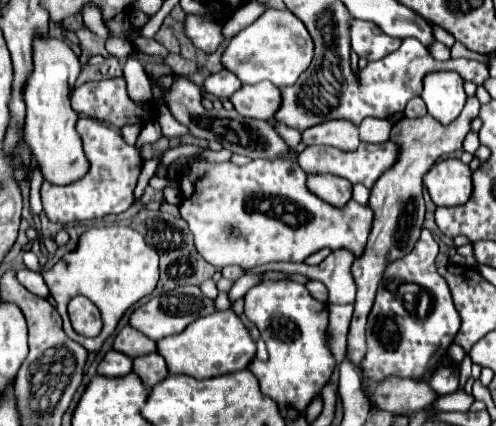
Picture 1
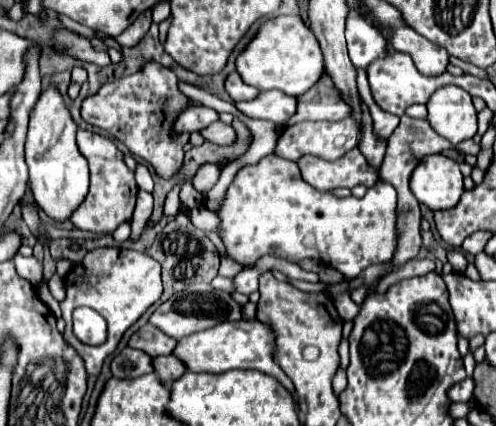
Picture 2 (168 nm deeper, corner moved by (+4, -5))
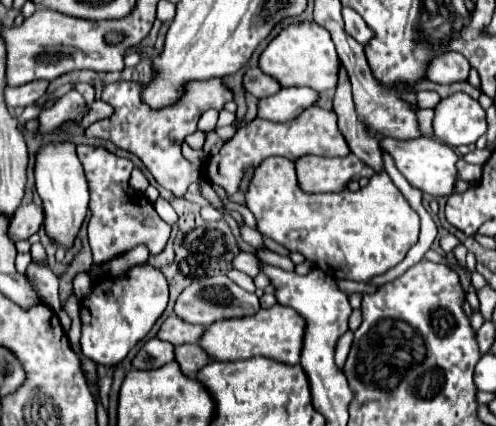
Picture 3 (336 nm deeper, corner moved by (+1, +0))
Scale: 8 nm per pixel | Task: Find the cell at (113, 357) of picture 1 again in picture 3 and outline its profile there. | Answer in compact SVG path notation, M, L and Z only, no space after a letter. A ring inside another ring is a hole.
M154 338L144 344L144 348L136 354L132 364L138 370L150 370L150 368L160 368L172 360L174 360L174 344Z

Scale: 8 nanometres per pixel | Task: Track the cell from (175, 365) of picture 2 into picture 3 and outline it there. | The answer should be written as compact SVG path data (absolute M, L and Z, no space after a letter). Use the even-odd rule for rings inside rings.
M182 344L176 346L176 362L180 364L182 372L188 376L196 376L200 368L204 368L212 358L200 344Z

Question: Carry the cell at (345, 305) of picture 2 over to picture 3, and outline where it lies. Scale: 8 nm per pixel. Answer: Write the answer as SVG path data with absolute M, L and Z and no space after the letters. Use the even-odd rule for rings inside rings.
M268 158L260 168L254 170L254 178L250 182L246 202L250 212L258 220L258 228L264 236L270 236L278 244L286 246L290 252L304 254L316 268L328 272L334 278L354 280L354 282L370 282L374 276L388 272L396 264L400 264L406 252L416 244L420 218L402 196L402 192L394 186L386 172L380 176L372 176L368 186L358 192L350 192L348 188L336 194L306 194L300 192L294 162L284 158Z

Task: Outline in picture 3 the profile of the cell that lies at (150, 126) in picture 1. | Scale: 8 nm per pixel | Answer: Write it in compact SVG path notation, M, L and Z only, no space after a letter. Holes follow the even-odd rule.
M158 197L153 206L160 218L166 223L173 225L177 222L178 216L168 201L162 197Z

